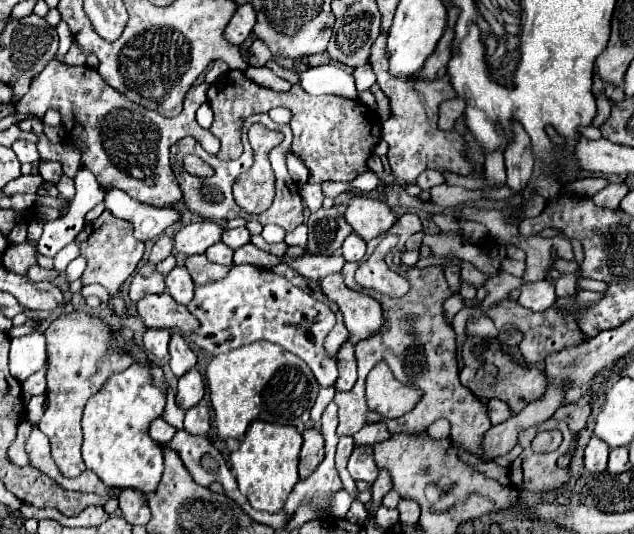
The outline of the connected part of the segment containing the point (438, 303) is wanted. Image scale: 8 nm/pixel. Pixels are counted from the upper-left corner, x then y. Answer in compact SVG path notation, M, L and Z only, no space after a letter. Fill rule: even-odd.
M426 266L426 268L408 268L408 280L412 284L410 292L402 298L390 298L390 296L380 296L380 300L384 300L384 318L388 320L388 328L384 328L384 336L380 336L380 340L362 340L356 344L356 362L358 362L358 380L352 388L352 392L336 392L334 402L338 404L340 412L340 424L338 424L338 436L354 436L364 424L368 422L384 422L388 426L388 430L392 434L396 432L424 432L434 420L438 418L446 418L452 424L452 444L458 448L464 448L466 452L474 454L476 458L480 458L482 462L488 462L488 458L484 456L482 450L482 438L486 434L486 430L492 426L486 414L486 406L472 396L472 392L460 384L458 380L458 362L456 362L456 334L452 330L452 324L446 320L444 316L444 300L450 296L450 288L448 282L444 278L444 268L442 266ZM376 362L388 362L390 370L394 372L394 376L402 382L402 384L412 384L424 390L424 398L418 402L418 406L400 416L400 418L378 418L374 416L366 416L366 376L372 370L372 366Z

